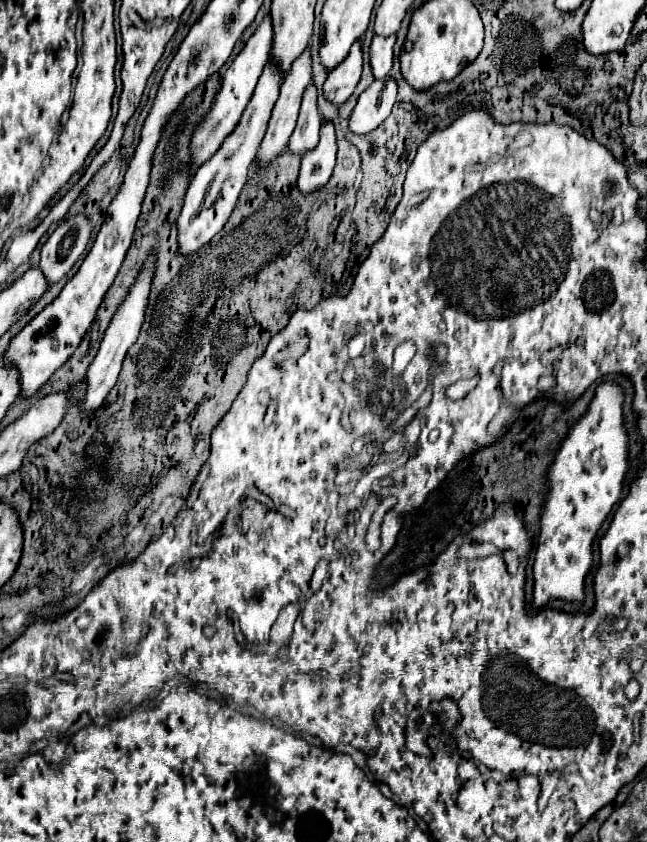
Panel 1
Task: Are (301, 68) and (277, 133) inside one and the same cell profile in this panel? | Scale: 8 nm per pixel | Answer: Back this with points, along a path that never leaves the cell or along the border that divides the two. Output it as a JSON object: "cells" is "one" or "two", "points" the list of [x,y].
{"cells":"one","points":[[291,101]]}

